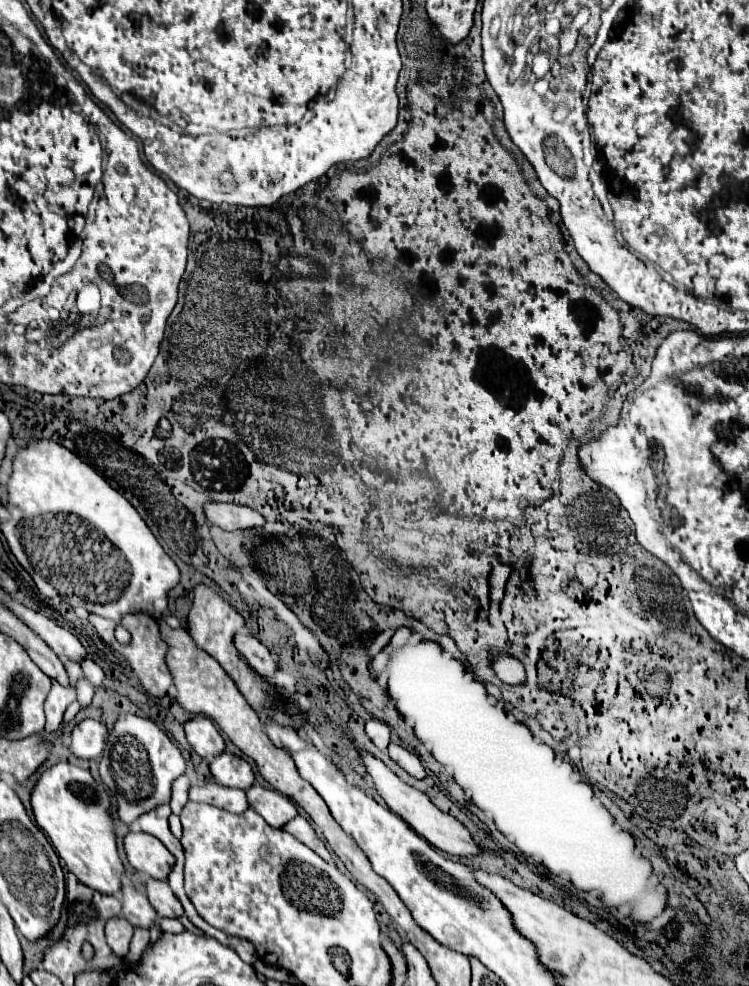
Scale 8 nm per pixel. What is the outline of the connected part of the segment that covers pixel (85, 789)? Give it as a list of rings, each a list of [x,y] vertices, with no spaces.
[[[58,763],[44,771],[32,791],[36,823],[50,839],[56,855],[66,863],[66,869],[86,887],[104,895],[118,895],[122,889],[124,865],[118,857],[110,807],[112,797],[108,789],[98,783],[90,771],[70,763]]]

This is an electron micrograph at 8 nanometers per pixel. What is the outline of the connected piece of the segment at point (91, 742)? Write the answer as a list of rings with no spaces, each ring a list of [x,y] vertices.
[[[84,719],[72,729],[70,751],[80,759],[94,759],[100,755],[106,741],[108,727],[96,719]]]

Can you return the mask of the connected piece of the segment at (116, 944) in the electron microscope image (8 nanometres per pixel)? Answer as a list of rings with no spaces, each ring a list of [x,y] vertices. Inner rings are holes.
[[[122,917],[110,919],[110,923],[106,923],[106,941],[118,957],[126,957],[132,933],[134,933],[134,927],[130,927],[130,923]]]

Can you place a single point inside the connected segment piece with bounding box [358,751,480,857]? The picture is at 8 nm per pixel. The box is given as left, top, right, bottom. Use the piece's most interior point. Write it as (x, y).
(444, 832)

